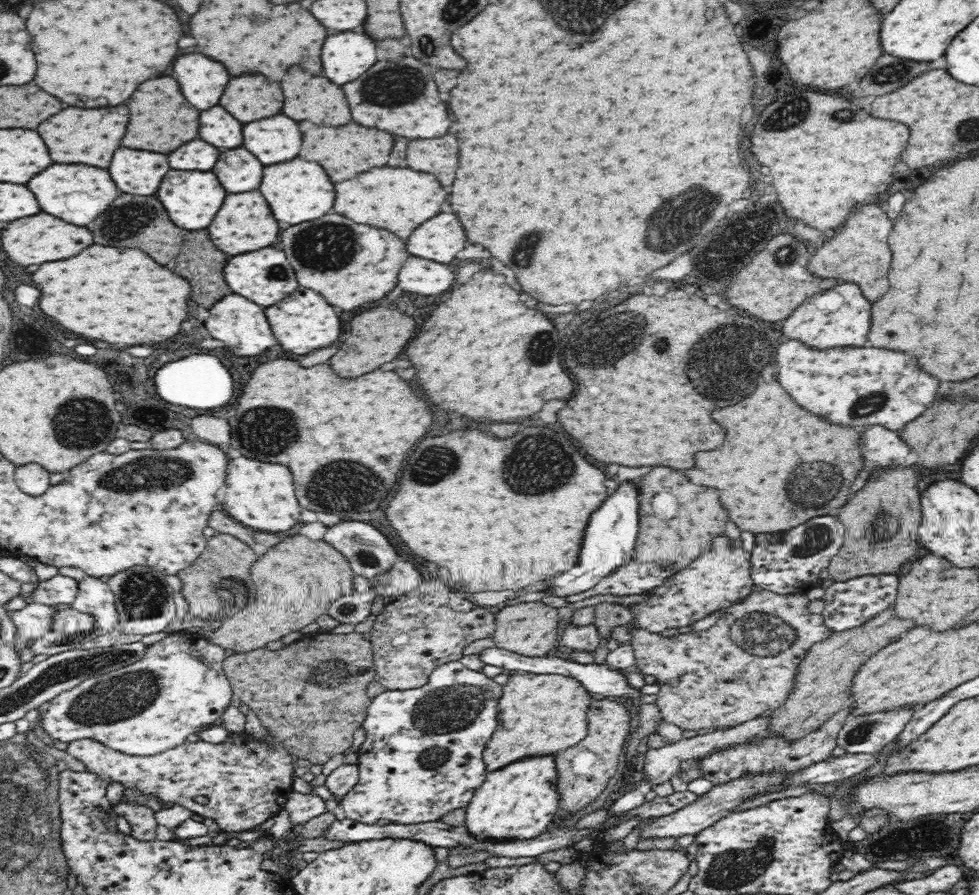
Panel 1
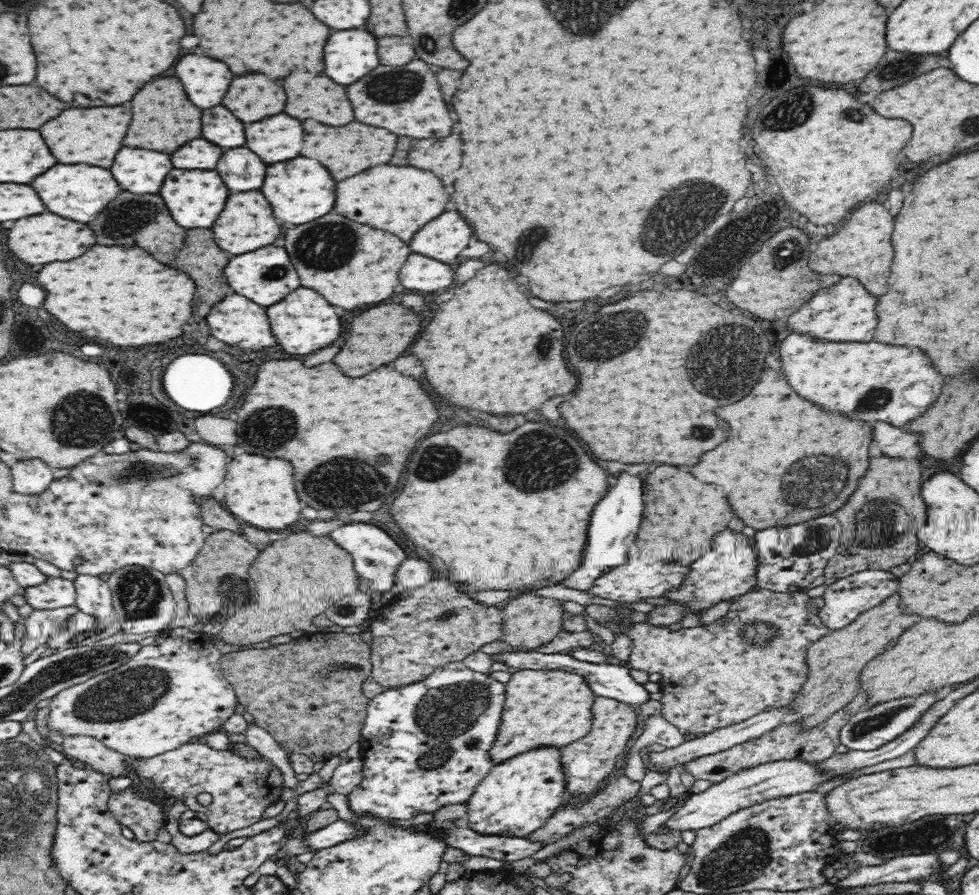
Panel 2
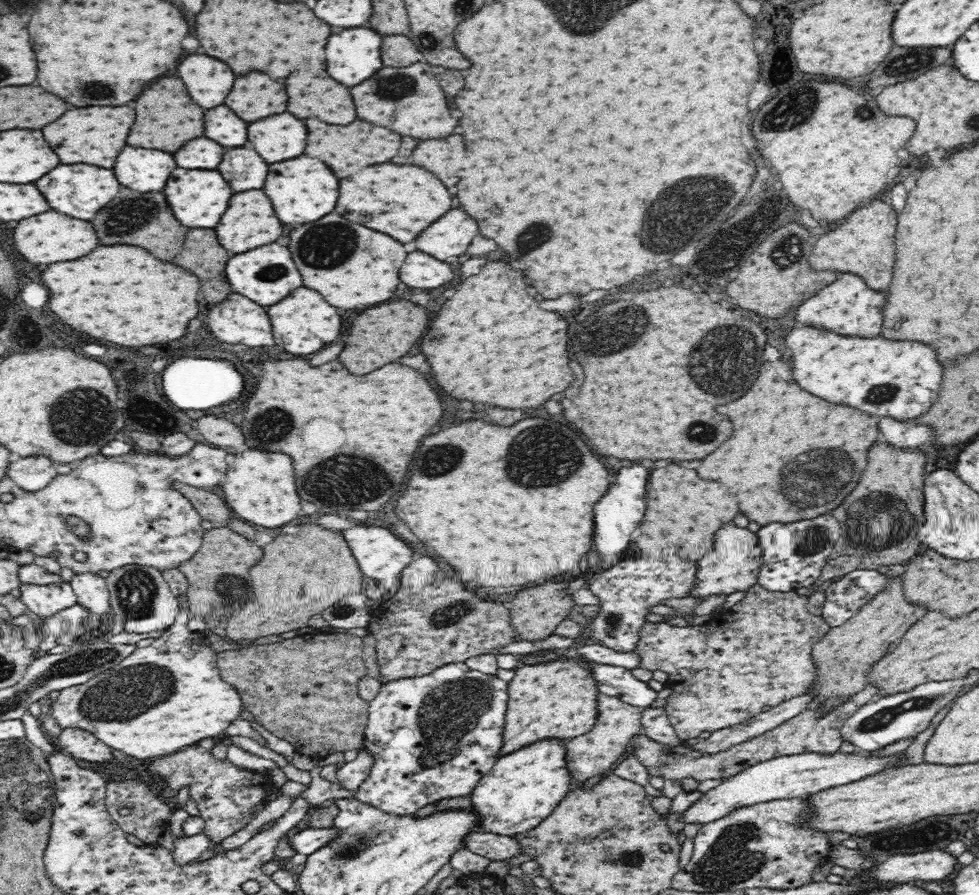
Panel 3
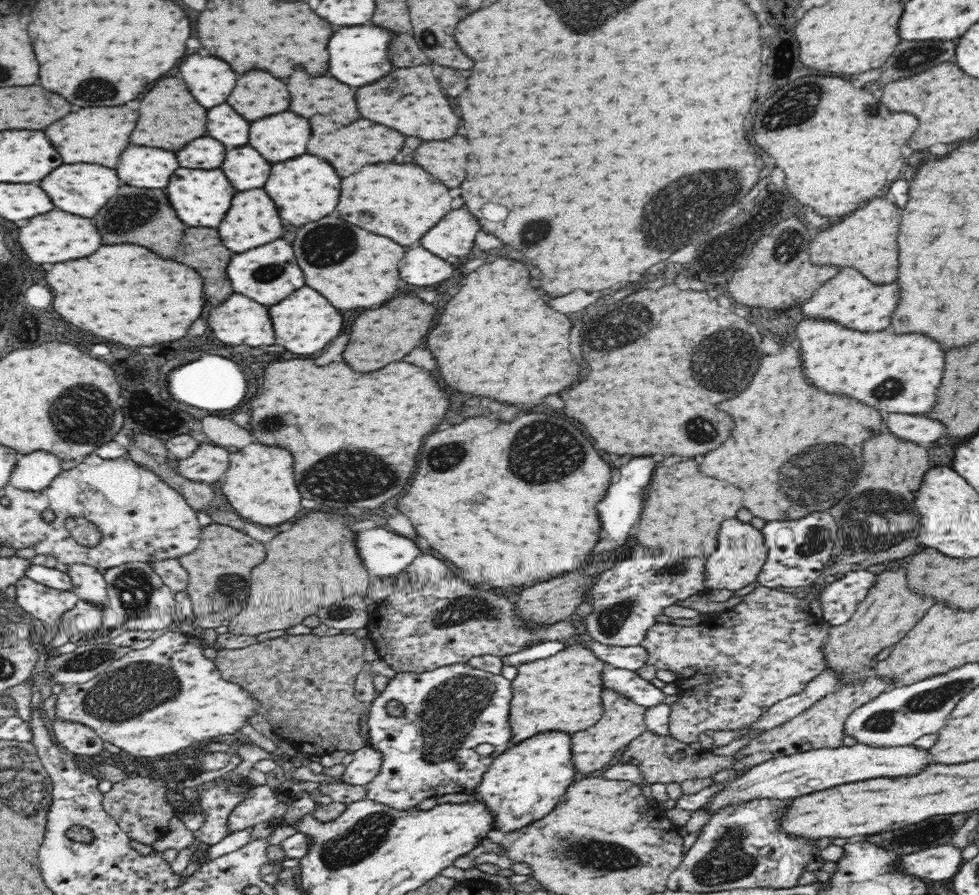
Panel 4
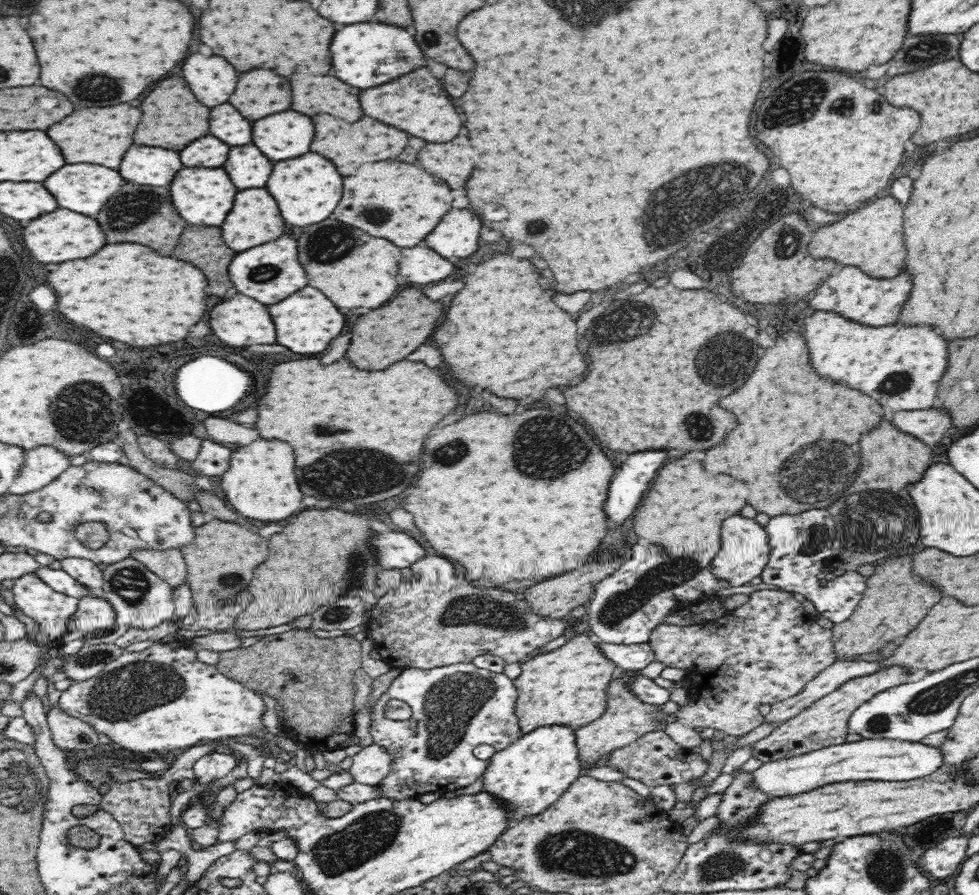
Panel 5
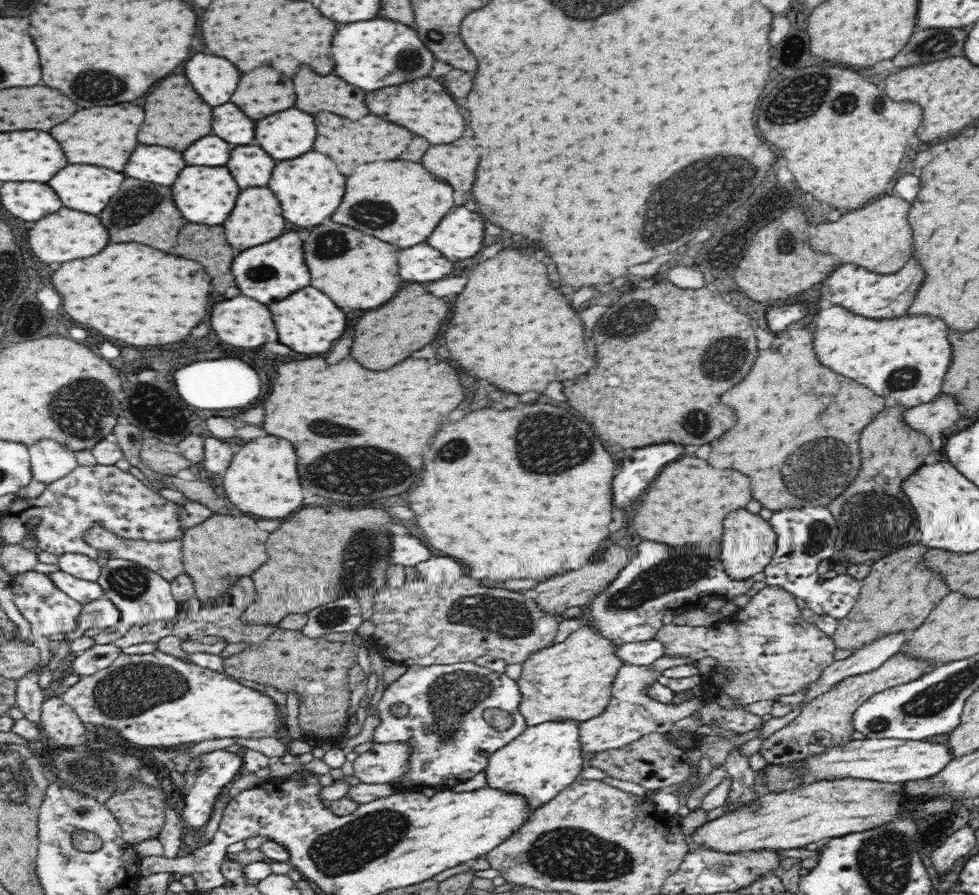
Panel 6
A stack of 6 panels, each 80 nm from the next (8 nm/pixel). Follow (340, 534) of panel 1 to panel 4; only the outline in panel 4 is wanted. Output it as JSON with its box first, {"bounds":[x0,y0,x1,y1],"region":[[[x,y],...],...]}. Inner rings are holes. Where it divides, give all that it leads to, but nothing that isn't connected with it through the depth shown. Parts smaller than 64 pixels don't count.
{"bounds":[354,528,420,580],"region":[[[384,528],[356,532],[354,546],[369,574],[388,580],[396,580],[398,574],[420,554],[412,540],[386,532]]]}

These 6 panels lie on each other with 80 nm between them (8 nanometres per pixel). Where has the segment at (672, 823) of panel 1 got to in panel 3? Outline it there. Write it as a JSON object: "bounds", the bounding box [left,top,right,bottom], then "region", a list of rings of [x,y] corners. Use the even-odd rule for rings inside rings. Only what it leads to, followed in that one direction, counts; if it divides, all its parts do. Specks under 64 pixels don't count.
{"bounds":[680,752,908,824],"region":[[[838,752],[834,755],[812,755],[805,753],[797,756],[782,756],[773,760],[768,760],[750,768],[745,768],[742,772],[726,778],[722,784],[715,788],[703,792],[698,800],[694,800],[682,814],[680,820],[682,824],[711,824],[729,816],[731,812],[740,808],[752,806],[752,804],[768,803],[769,800],[782,800],[792,797],[805,797],[814,795],[820,791],[848,784],[849,782],[860,780],[862,777],[870,776],[872,773],[880,772],[886,767],[899,767],[908,765],[902,762],[902,755],[874,759],[868,757],[866,752],[856,754]]]}

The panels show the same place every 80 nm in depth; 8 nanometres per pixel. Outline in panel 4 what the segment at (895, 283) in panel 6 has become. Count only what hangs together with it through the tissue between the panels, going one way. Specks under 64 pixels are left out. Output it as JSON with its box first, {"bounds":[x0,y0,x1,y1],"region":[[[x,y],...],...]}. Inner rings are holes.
{"bounds":[802,268,898,332],"region":[[[846,268],[840,269],[838,276],[824,283],[806,304],[802,304],[802,314],[804,318],[834,322],[846,330],[880,332],[888,328],[888,320],[896,306],[896,300],[898,300],[896,284],[876,288],[860,272]]]}

